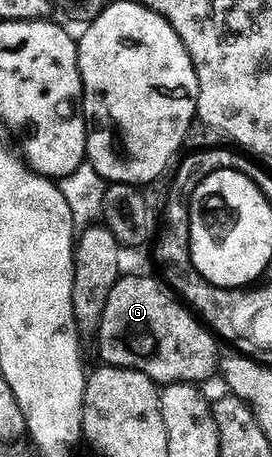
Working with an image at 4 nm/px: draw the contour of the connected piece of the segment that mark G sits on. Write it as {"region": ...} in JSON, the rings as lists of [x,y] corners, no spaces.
{"region":[[[122,273],[117,283],[107,292],[101,323],[95,335],[100,361],[110,366],[122,366],[143,372],[158,384],[192,382],[205,384],[219,370],[218,339],[212,330],[165,285],[160,277],[140,278],[137,274]]]}

